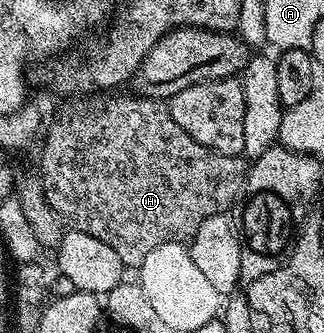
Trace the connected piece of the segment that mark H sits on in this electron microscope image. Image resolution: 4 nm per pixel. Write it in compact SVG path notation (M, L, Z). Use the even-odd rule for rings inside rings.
M109 92L104 96L85 96L80 100L69 100L61 110L61 115L54 120L44 131L45 143L41 146L41 187L47 196L47 204L56 212L58 218L64 220L72 229L87 232L87 236L95 236L95 240L103 240L103 244L109 245L117 255L119 260L127 268L140 267L142 260L155 248L159 248L168 242L188 243L193 234L207 220L207 216L224 214L230 209L229 205L233 201L236 203L242 197L245 189L245 175L247 173L247 162L244 157L235 154L220 154L203 144L199 140L191 140L175 120L171 120L171 112L168 105L159 98L143 98L136 92L121 94L125 92Z

